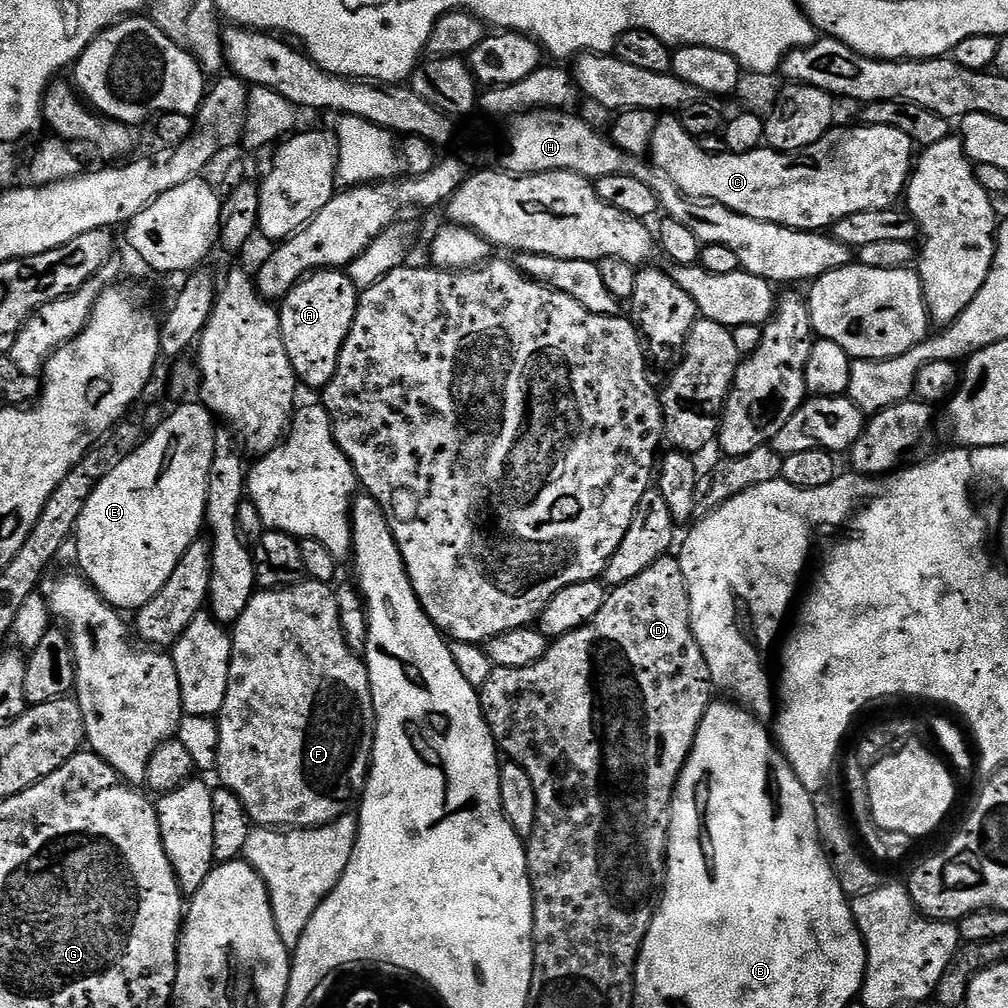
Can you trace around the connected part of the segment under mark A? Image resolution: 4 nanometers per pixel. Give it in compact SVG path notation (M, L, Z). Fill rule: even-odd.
M317 270L293 286L290 294L279 301L280 333L286 346L286 358L294 366L301 385L322 390L338 370L342 346L356 317L358 289L344 270Z

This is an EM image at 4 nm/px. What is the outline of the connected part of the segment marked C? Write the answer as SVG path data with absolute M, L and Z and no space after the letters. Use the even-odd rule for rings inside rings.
M664 114L654 126L650 149L651 163L678 186L684 196L701 202L726 206L730 211L762 222L781 224L783 228L797 228L799 232L819 232L831 229L846 214L862 214L862 210L882 210L893 207L896 199L906 192L908 177L914 168L914 145L902 130L890 126L833 127L818 142L800 152L776 152L761 146L746 154L732 155L725 150L719 154L702 150L699 139L682 126L679 115Z

